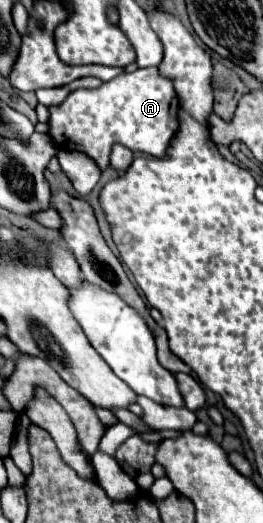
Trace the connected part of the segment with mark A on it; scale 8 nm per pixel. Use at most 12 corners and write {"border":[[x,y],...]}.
{"border":[[123,72],[53,106],[49,136],[101,170],[113,144],[165,156],[173,80]]}

